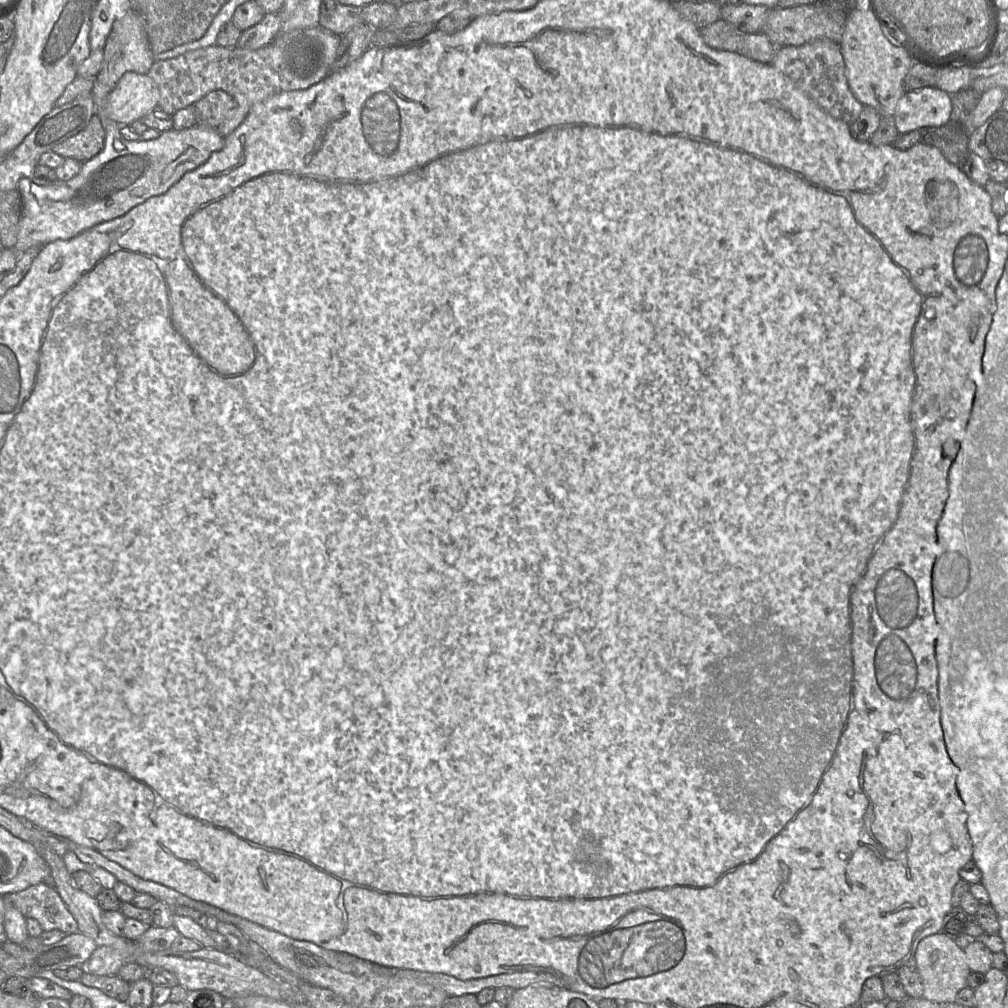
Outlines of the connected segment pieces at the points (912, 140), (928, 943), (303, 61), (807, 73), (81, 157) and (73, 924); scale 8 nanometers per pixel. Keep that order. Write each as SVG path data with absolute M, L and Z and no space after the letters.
M950 120L940 127L924 127L897 137L893 146L907 150L915 144L937 147L953 165L962 168L969 157L970 131L966 125Z
M939 932L923 938L914 954L914 966L923 983L923 998L937 1002L955 1002L958 992L967 987L971 970L967 964L964 950L946 934Z
M318 25L315 27L294 29L280 33L275 39L259 49L247 50L235 47L222 47L218 44L188 51L175 58L155 61L147 73L159 89L159 107L173 115L178 110L194 105L210 92L223 90L236 101L236 108L216 129L227 137L244 121L251 107L275 94L301 90L323 80L332 68L336 59L342 36Z
M822 38L800 46L779 47L770 64L833 118L851 125L861 114L864 105L850 90L840 44Z
M95 113L83 130L54 147L53 152L64 158L73 158L83 163L103 149L105 136L106 131L101 118Z
M39 883L2 895L5 903L17 908L26 918L37 920L43 931L60 930L66 935L78 932L78 923L56 888Z

